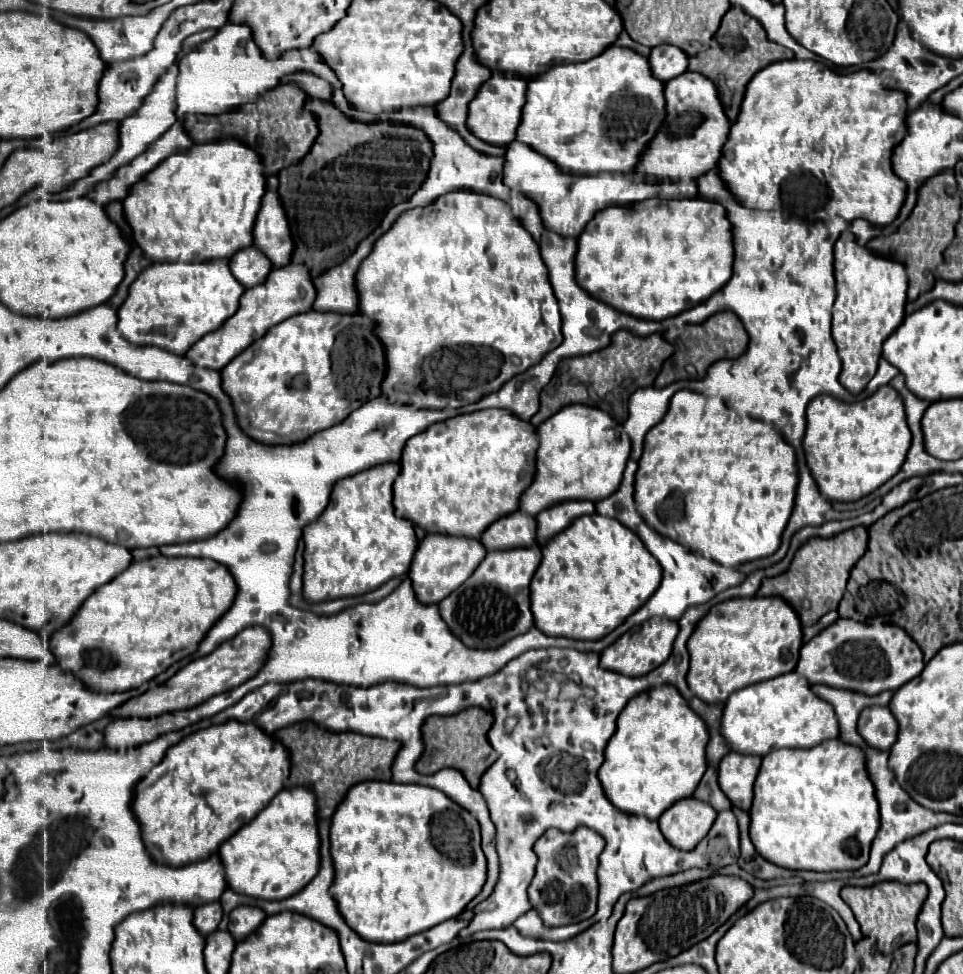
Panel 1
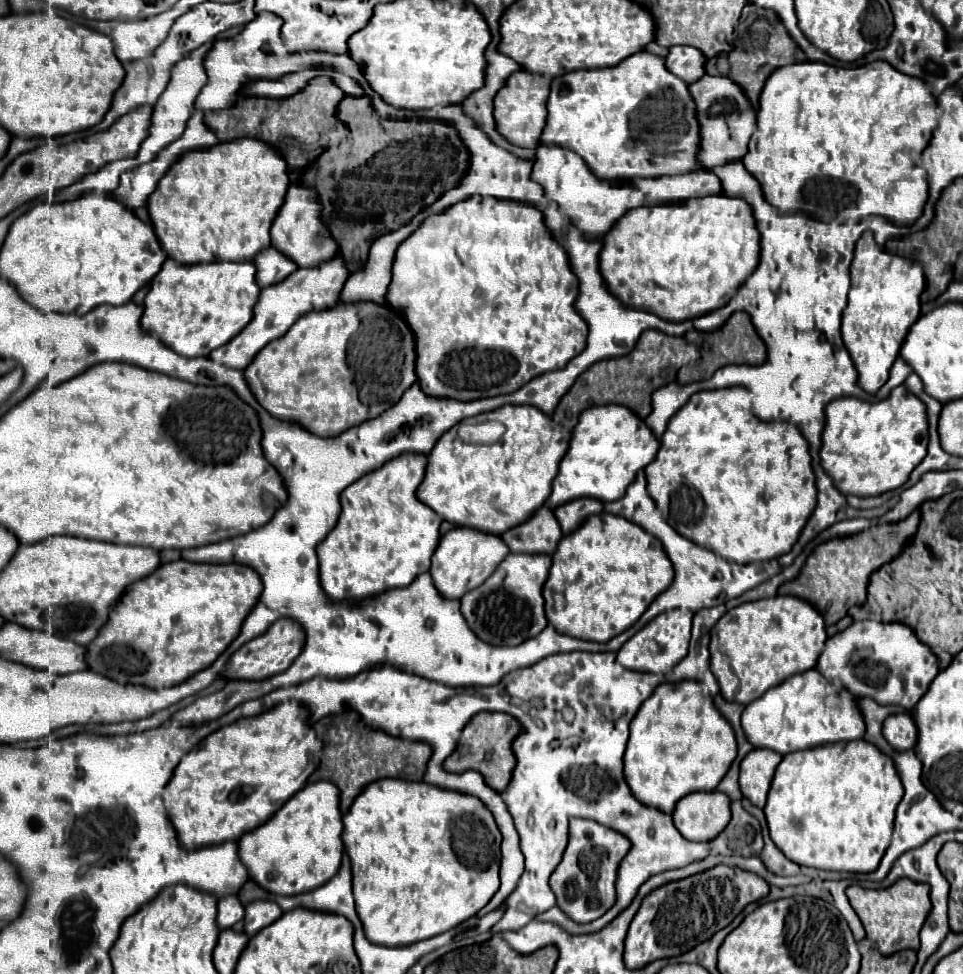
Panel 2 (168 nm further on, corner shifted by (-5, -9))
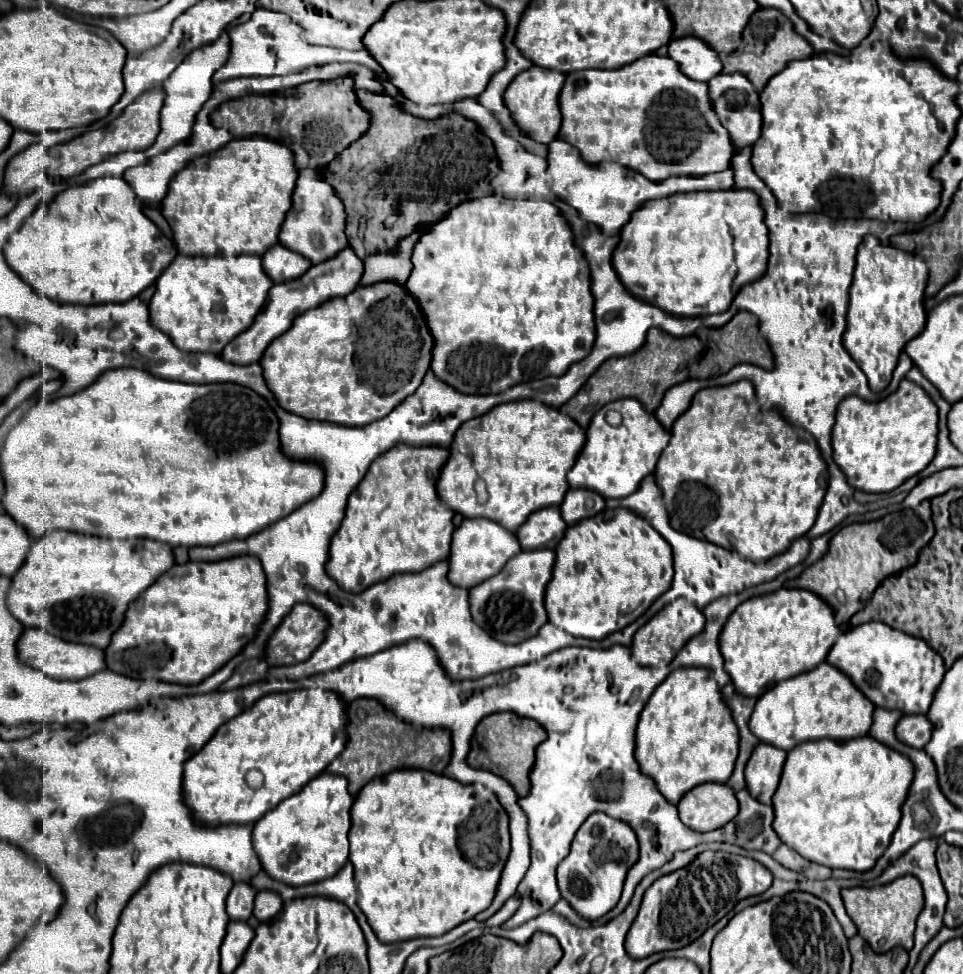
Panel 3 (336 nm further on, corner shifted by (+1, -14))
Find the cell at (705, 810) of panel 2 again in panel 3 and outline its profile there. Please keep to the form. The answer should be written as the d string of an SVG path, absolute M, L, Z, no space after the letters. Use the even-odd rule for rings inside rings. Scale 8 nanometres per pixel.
M703 784L687 792L677 804L681 820L697 830L709 832L725 826L739 814L739 802L735 790L727 784Z

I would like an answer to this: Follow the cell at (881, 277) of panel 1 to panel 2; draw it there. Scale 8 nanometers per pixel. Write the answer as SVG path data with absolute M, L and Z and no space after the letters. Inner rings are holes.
M871 231L861 235L851 261L851 289L841 319L841 335L859 373L857 383L863 391L875 393L889 379L889 367L897 359L909 327L919 317L919 295L923 287L925 279L917 261L881 251Z

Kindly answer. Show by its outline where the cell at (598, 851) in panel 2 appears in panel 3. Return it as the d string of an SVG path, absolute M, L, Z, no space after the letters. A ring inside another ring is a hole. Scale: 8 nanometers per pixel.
M593 812L577 830L569 856L557 868L557 880L563 898L569 900L581 916L591 920L599 918L619 902L627 870L639 860L639 842L635 836L633 846L633 836L635 830L627 822L615 820L605 812Z

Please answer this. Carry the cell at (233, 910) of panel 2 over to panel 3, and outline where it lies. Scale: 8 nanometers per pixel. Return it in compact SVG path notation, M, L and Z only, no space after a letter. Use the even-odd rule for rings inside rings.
M249 882L235 884L227 898L227 914L231 916L231 920L247 920L253 912L255 896L257 890Z

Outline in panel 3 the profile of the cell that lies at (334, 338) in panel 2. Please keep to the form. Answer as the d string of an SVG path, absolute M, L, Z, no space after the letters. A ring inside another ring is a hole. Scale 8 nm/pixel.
M377 282L297 316L293 326L269 344L261 366L267 386L285 410L311 420L365 426L385 418L419 388L431 352L433 334L405 284Z

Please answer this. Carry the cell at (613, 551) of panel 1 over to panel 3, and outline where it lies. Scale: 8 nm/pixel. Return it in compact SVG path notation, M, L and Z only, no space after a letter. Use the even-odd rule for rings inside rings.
M627 508L603 510L567 528L557 546L545 608L549 622L577 638L603 640L635 622L673 580L669 542L639 514Z

